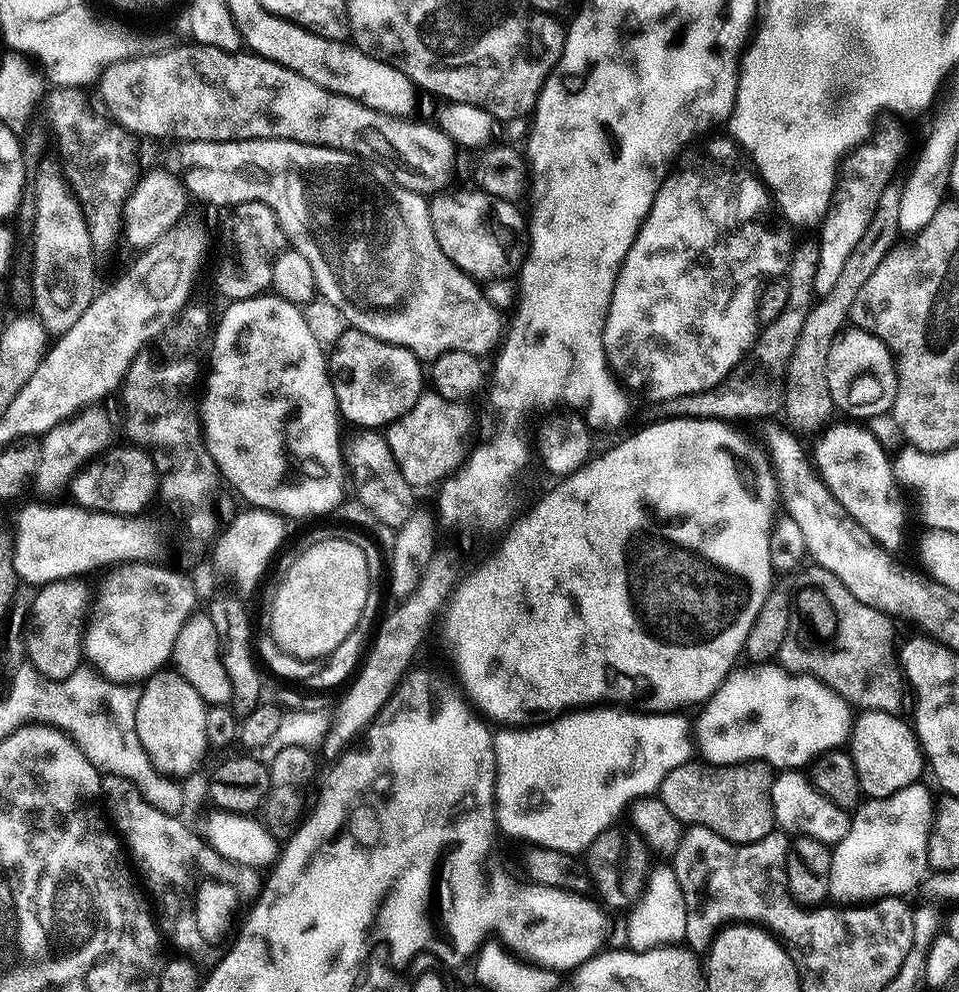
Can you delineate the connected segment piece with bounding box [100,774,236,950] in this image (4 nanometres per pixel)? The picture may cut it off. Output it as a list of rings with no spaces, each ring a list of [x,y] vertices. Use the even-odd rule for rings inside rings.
[[[105,775],[100,782],[100,795],[103,807],[106,809],[107,819],[110,821],[116,835],[120,837],[123,847],[126,849],[127,855],[130,857],[131,863],[134,865],[135,871],[150,897],[151,903],[155,904],[157,900],[160,900],[160,903],[154,906],[154,912],[156,916],[164,912],[164,923],[158,926],[161,933],[167,939],[169,936],[180,947],[177,949],[188,950],[184,948],[197,946],[198,939],[193,904],[195,902],[196,887],[202,880],[202,874],[208,877],[212,872],[220,872],[220,878],[221,876],[232,876],[232,880],[236,880],[236,872],[232,872],[232,868],[228,868],[228,860],[221,859],[220,855],[206,843],[197,831],[193,830],[191,832],[183,824],[183,819],[180,816],[171,816],[162,810],[158,810],[158,806],[150,806],[150,802],[146,802],[146,798],[140,795],[138,786],[134,782],[122,776]],[[168,868],[172,868],[173,880],[168,880]]]

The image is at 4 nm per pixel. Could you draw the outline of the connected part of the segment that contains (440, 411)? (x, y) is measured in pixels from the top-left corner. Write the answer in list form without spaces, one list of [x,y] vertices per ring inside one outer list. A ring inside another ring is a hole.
[[[425,390],[421,392],[418,402],[414,402],[414,406],[410,406],[410,410],[406,410],[406,414],[402,414],[402,418],[398,418],[394,423],[388,425],[386,439],[392,460],[396,463],[396,468],[402,474],[402,478],[413,488],[423,490],[423,488],[430,487],[431,484],[439,485],[464,463],[466,459],[464,443],[467,442],[468,431],[472,428],[472,420],[468,417],[468,412],[464,407],[463,403],[446,400],[436,392]]]

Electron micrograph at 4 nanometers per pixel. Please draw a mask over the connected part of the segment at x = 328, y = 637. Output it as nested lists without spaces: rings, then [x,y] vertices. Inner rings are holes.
[[[320,540],[312,544],[292,565],[288,573],[280,580],[276,588],[276,597],[272,600],[272,614],[266,620],[272,630],[274,642],[303,660],[319,661],[328,655],[354,630],[358,618],[362,618],[362,609],[366,607],[366,594],[374,586],[372,568],[368,565],[368,556],[360,544],[352,540]]]

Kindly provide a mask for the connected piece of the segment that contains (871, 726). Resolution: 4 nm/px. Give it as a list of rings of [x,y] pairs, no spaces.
[[[861,711],[853,719],[850,737],[850,755],[854,770],[858,770],[858,782],[865,797],[881,800],[917,783],[925,775],[926,761],[913,729],[890,712]]]

